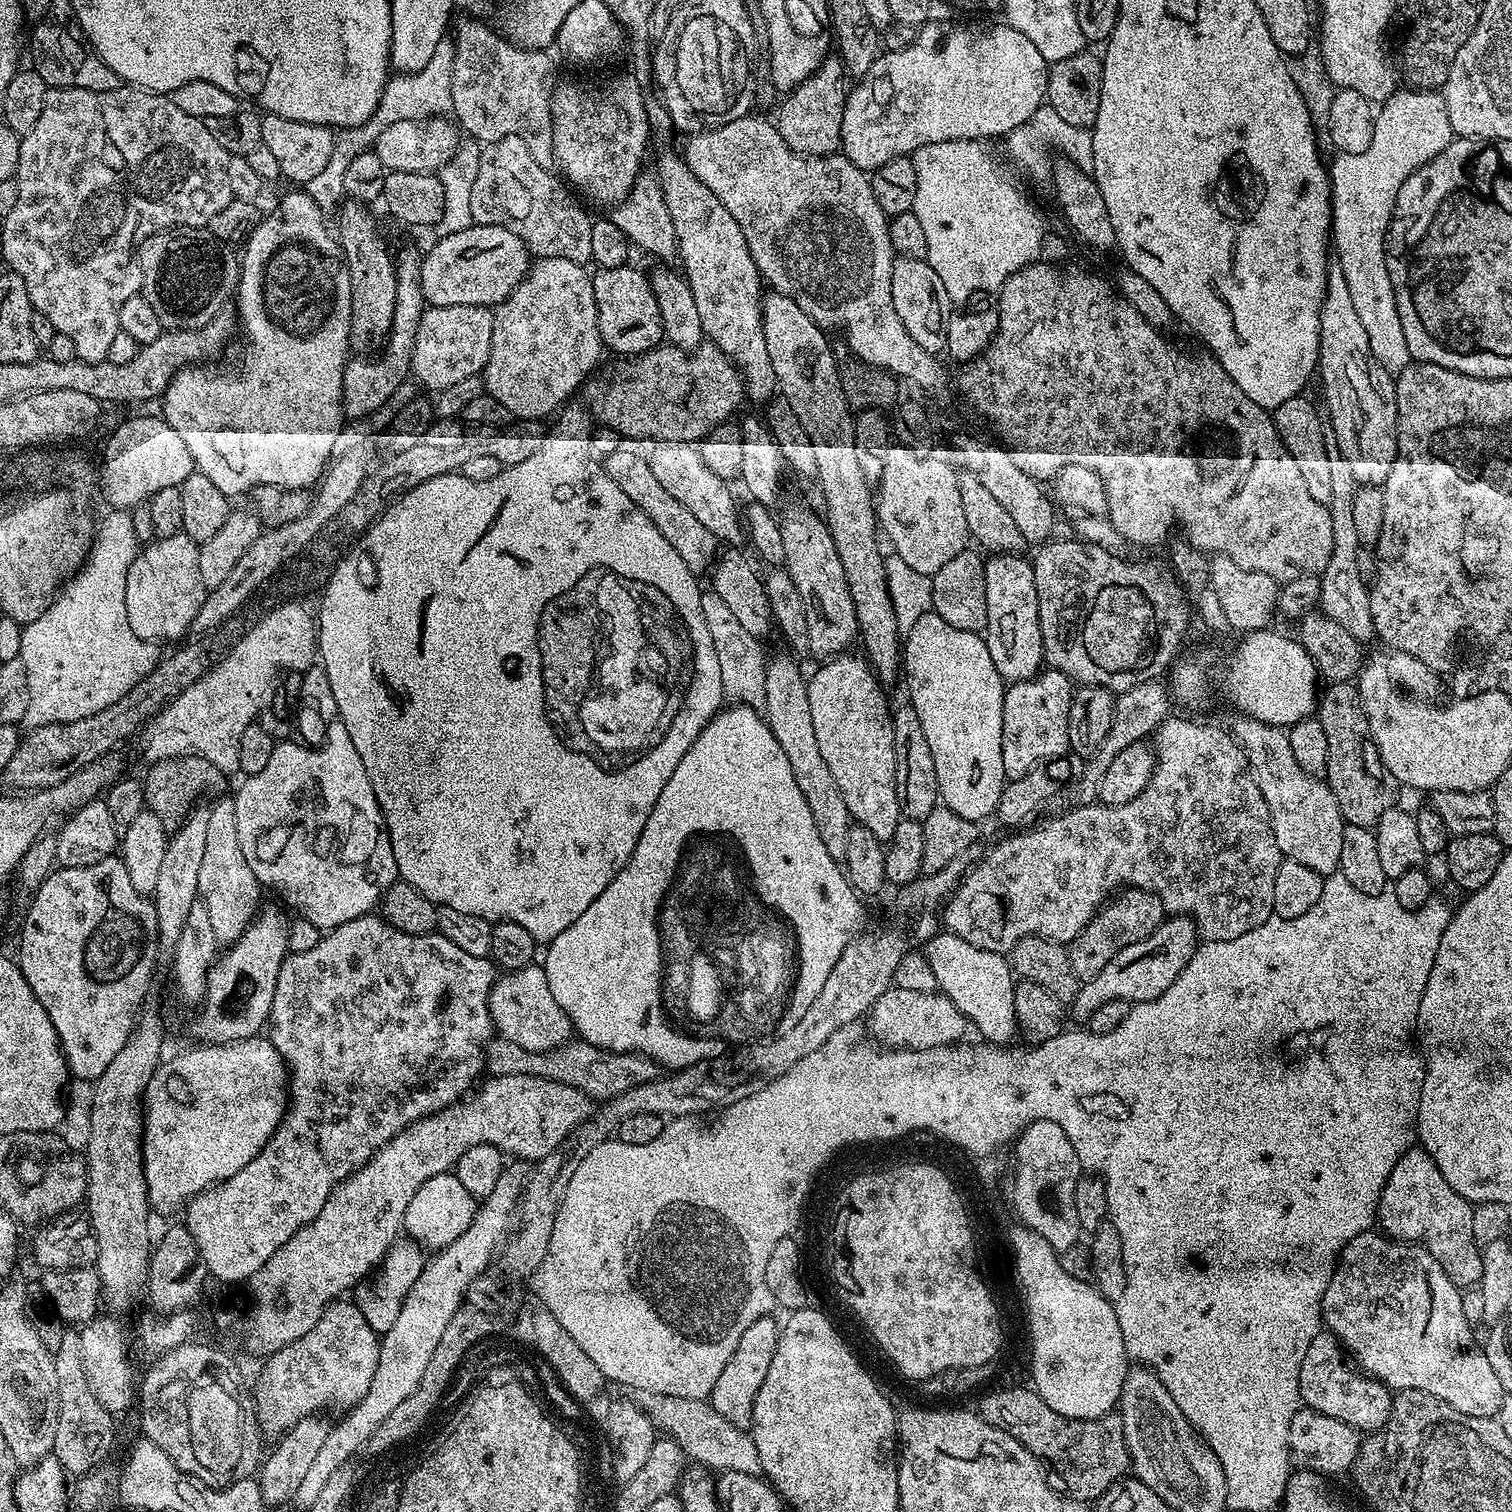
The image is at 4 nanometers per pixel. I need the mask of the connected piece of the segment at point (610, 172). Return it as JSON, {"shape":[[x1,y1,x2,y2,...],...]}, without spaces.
{"shape":[[628,72,614,74,596,82,562,82,552,92,553,161,559,166,559,173,569,185,576,184,590,199,608,204,607,206,626,199,643,171,648,135,651,135,652,129,648,125,648,115,645,112,646,96,642,92,643,85]]}

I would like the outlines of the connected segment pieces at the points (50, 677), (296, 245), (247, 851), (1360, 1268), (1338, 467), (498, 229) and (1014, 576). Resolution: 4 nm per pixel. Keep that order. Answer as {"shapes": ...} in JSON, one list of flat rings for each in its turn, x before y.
{"shapes":[[[112,510,107,514,109,516,101,522,100,528,98,524,98,527,95,529,92,538,92,550,88,553,88,559,84,567,75,576,71,577,67,587,57,595,50,607,41,616,34,618,34,622,23,625,24,633,22,634,22,650,20,651,19,660,26,666,26,678,28,679,30,702,26,706,23,723,25,725,28,724,27,727,29,729,41,728,47,724,78,722,80,718,90,718,92,712,106,710,106,706,118,702,118,698,122,698,122,694,126,694,131,688,138,686,138,682,142,682,142,678,146,678,146,674,150,674,150,670,154,670,158,663,158,655,156,656,157,645,151,640,143,640,138,638,138,634,134,634,134,630,128,621,128,611,126,610,126,578,128,577,128,568,134,563,138,553,141,551,142,542,134,534,134,522,127,511]],[[292,190,280,200,280,205,272,213,265,215,248,239,242,245,238,256,240,279,234,289,235,315,238,317,238,328,244,331,244,353,240,356,240,365,237,368,228,368,225,372,211,372,208,366,186,366,170,383,165,390,162,403,164,412,162,418,174,431,182,437,186,450,190,450,193,465,200,470,212,468,248,468,249,485,269,484,283,488,311,489,324,475,330,461,333,459,334,440,338,438,341,429,345,427,344,395,342,394,342,378,344,366,350,359,350,345,352,342,352,287,350,286,350,270,344,261,344,249,340,241,328,229,324,221,325,209,318,207,314,198,308,196,307,191]],[[337,718,330,722,328,734,324,737,324,743,319,746,305,746,303,743,295,742,277,743,276,749,270,754,270,762,266,762,263,770,258,774,247,777,244,785,234,793,236,802,236,813,238,814,238,842,242,846,242,854,254,870,254,878,265,889,273,888,290,907,296,908,295,915,301,920,314,922,322,930,331,930,342,926,342,922,350,922,359,916,369,915,379,905,384,891,392,884,397,883,398,873,394,862,394,850,390,846,388,827,384,825,384,815,378,806,378,798,374,798,374,786,370,786,370,778,366,778,366,766,362,766,362,757,354,746,346,726]],[[1369,1230,1355,1236,1340,1252,1336,1269,1330,1278,1330,1286,1326,1286,1326,1294,1322,1298,1320,1318,1323,1327,1340,1341,1345,1353,1358,1365,1359,1371,1381,1380,1388,1385,1389,1389,1413,1388,1414,1390,1422,1390,1426,1394,1434,1394,1434,1398,1446,1402,1450,1406,1454,1406,1454,1410,1462,1410,1462,1414,1470,1414,1474,1418,1495,1417,1499,1413,1506,1393,1502,1382,1498,1382,1498,1374,1494,1374,1494,1366,1490,1366,1490,1358,1484,1353,1484,1349,1479,1343,1476,1345,1476,1336,1472,1333,1475,1331,1473,1325,1466,1322,1460,1294,1461,1289,1457,1288,1454,1282,1450,1282,1446,1270,1442,1270,1442,1266,1438,1266,1438,1262,1428,1253,1427,1248,1411,1242,1394,1240,1379,1231]],[[1325,435,1326,454,1330,460,1331,489,1327,505,1330,510,1330,523,1334,526,1334,550,1330,550,1330,562,1326,570,1319,573,1320,601,1319,611,1342,626,1356,640,1367,642,1373,639,1372,615,1370,614,1369,585,1362,582,1358,574,1358,554,1362,545,1354,527,1354,494,1357,490,1354,474,1350,474,1350,462,1338,450,1335,436]],[[473,224,449,236,440,236,420,261,420,285,425,301,431,307,482,306,501,304,530,271,528,247,506,226]],[[992,554,985,559,986,612,989,615,986,639,994,670,1005,682,1029,680,1045,667,1042,646,1042,626,1038,622,1038,590,1034,586,1034,570,1031,559,1020,554]]]}

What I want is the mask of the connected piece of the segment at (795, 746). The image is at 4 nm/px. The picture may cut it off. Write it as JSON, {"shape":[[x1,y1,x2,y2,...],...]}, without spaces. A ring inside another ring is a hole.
{"shape":[[776,656,768,660,766,666,766,698,762,715,768,721,770,730,774,738,778,738,778,746,782,746,787,760,790,762,790,770,794,770,794,779,798,781,798,790,802,790,802,798,806,798,806,806,810,806,810,814,814,814,814,826,818,826,818,835,826,846,826,854,836,861,843,861,846,854,846,841,850,838,850,830,854,826,852,816,846,810,846,801,842,799,842,790,838,790,838,782,834,782,834,777,830,775,830,770,826,766,826,761,822,759,822,754,818,750,818,742,814,735,814,721,810,715,810,694,808,693,808,682,806,672,796,665,797,657]]}

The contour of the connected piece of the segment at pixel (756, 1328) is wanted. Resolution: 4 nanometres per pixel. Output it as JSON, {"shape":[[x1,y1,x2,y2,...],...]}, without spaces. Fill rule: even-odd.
{"shape":[[771,1315,763,1316,748,1327,742,1334,734,1354,730,1354,730,1362,726,1362,718,1382,714,1382,714,1390,710,1397,712,1407,718,1414,722,1414,727,1422,738,1428,747,1429,751,1425,754,1398,758,1398,758,1390,762,1390,762,1382,770,1370,770,1361,774,1359,781,1325,775,1324,772,1319]]}

